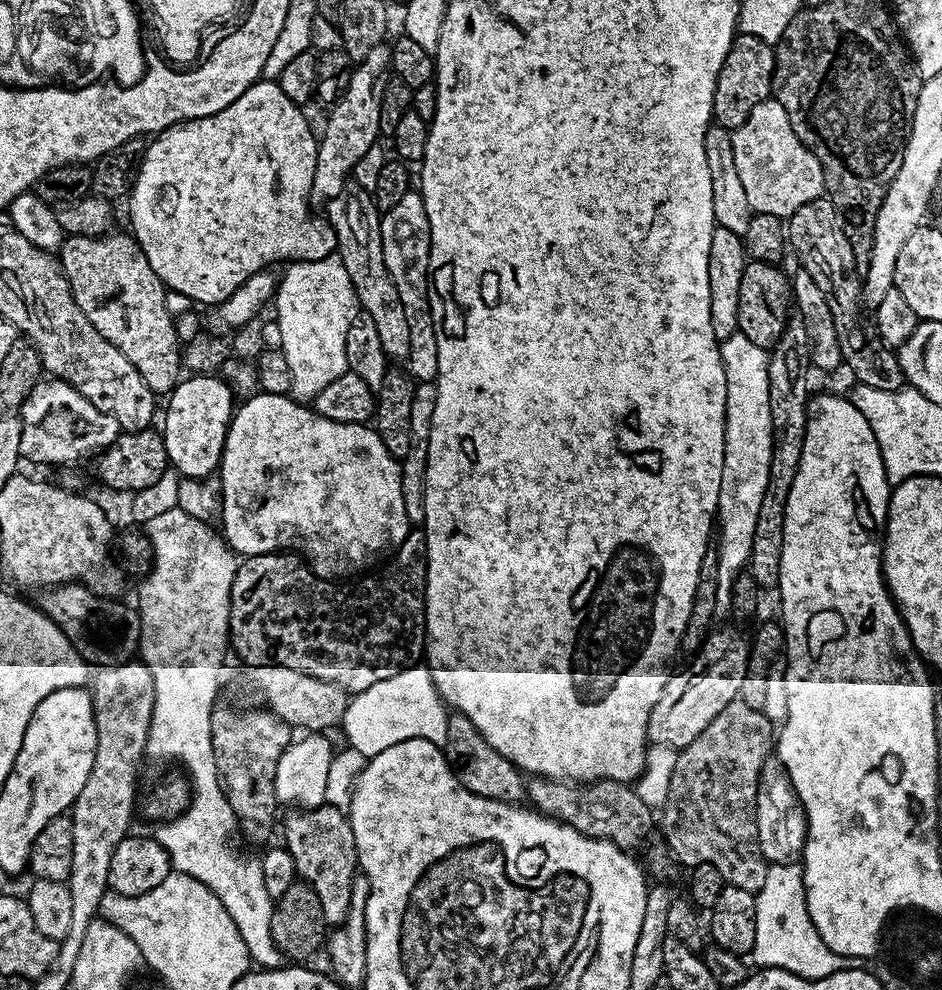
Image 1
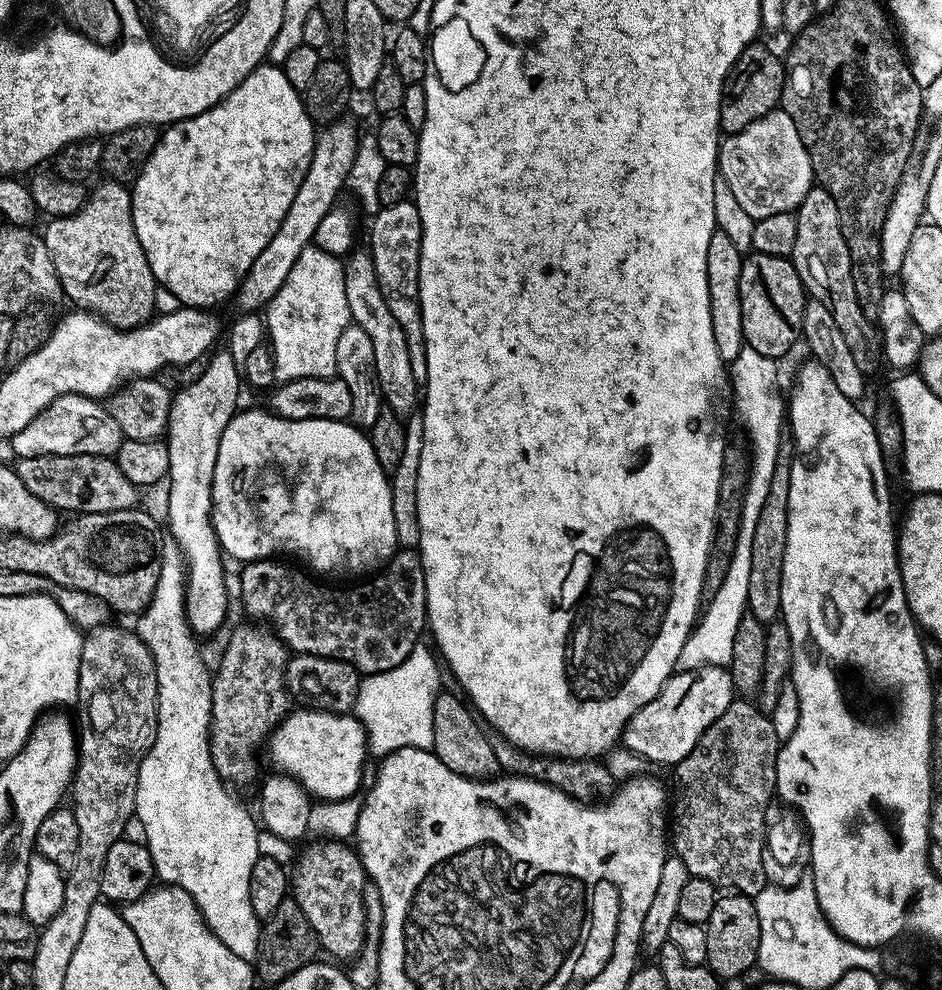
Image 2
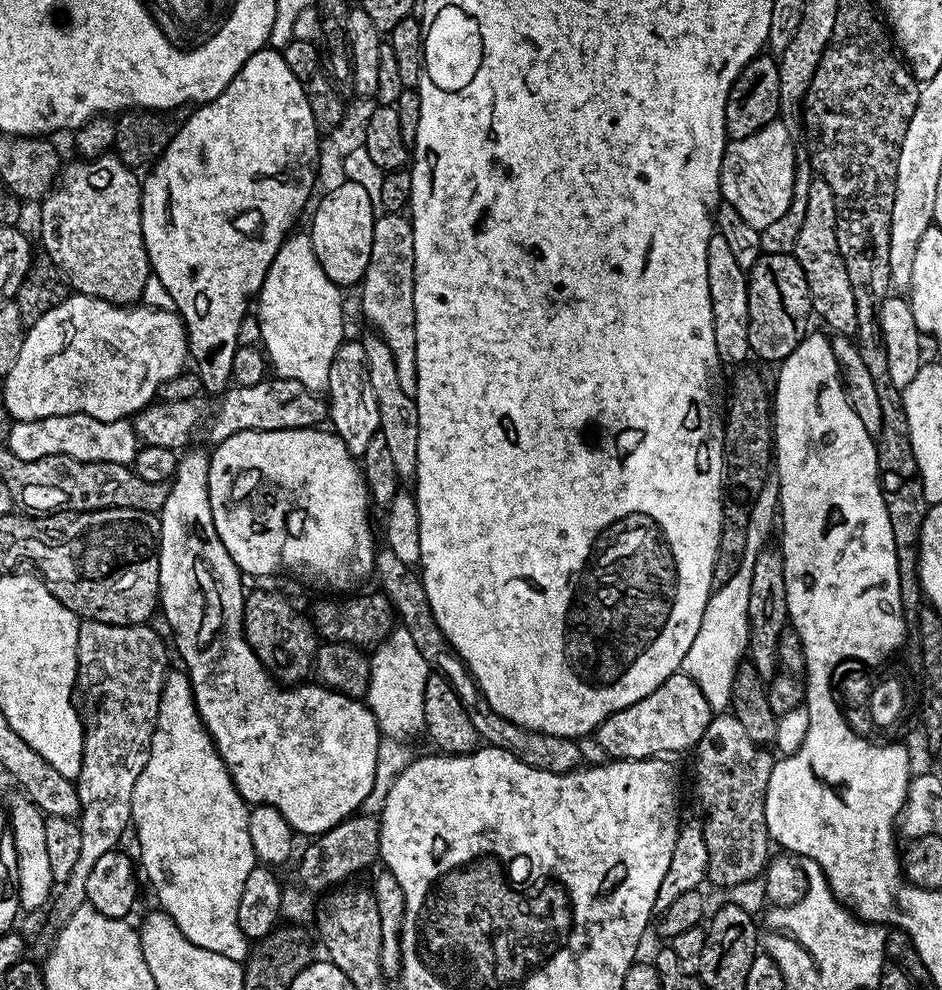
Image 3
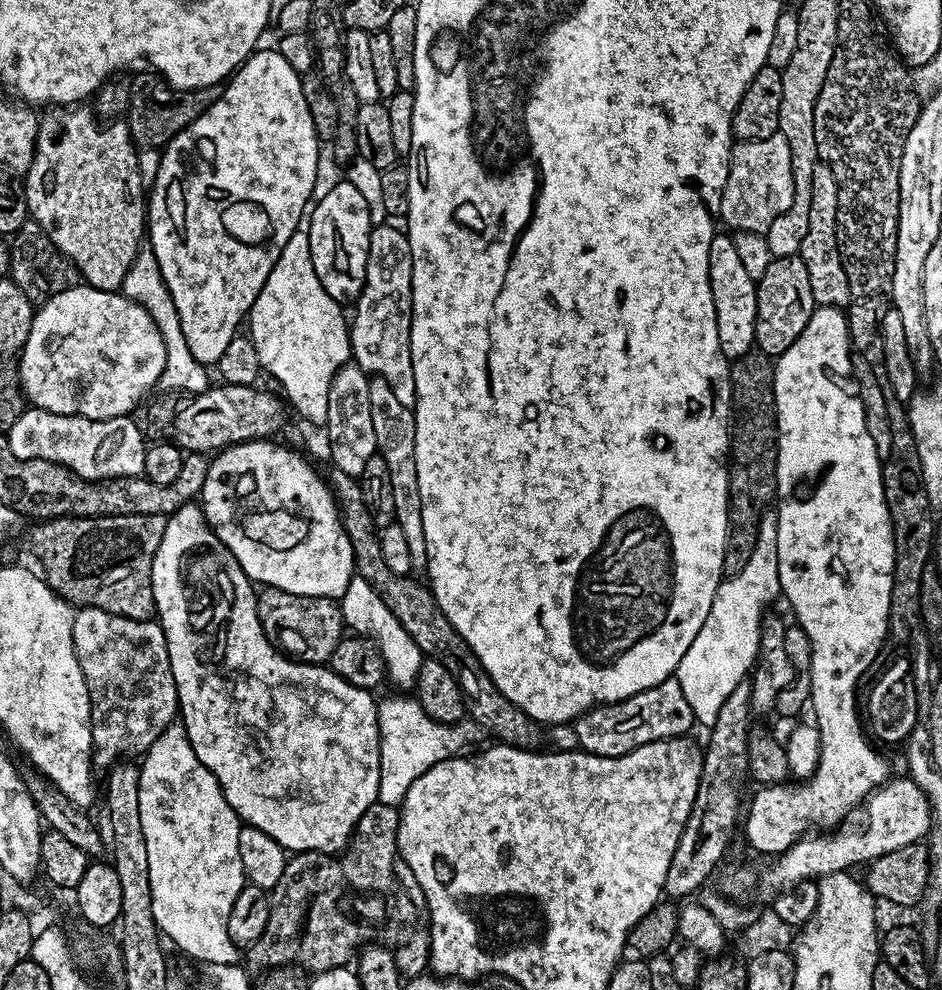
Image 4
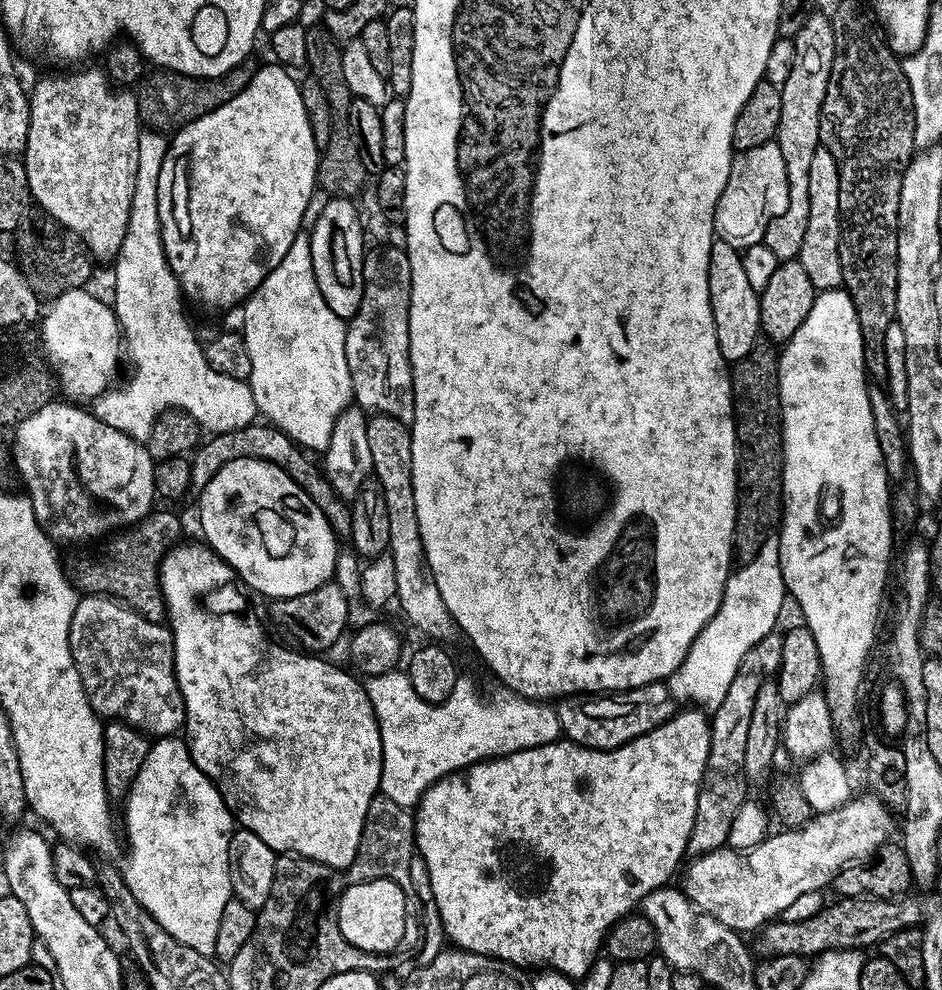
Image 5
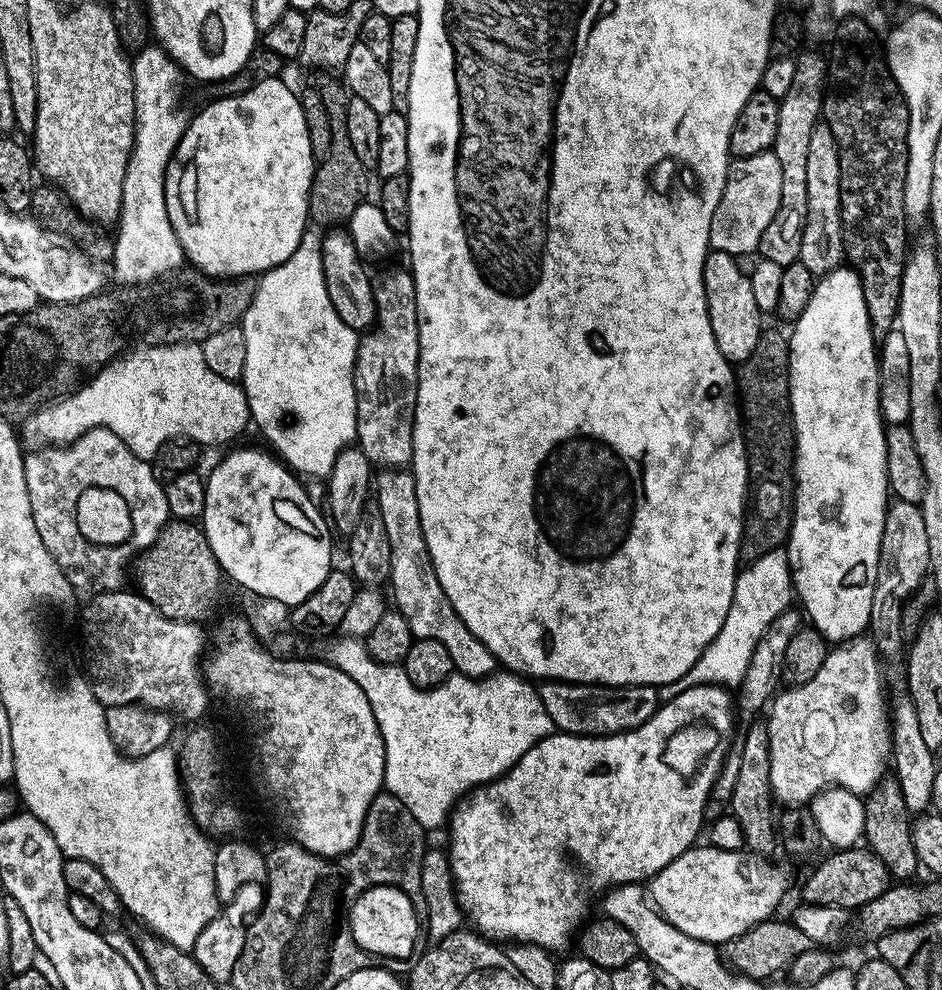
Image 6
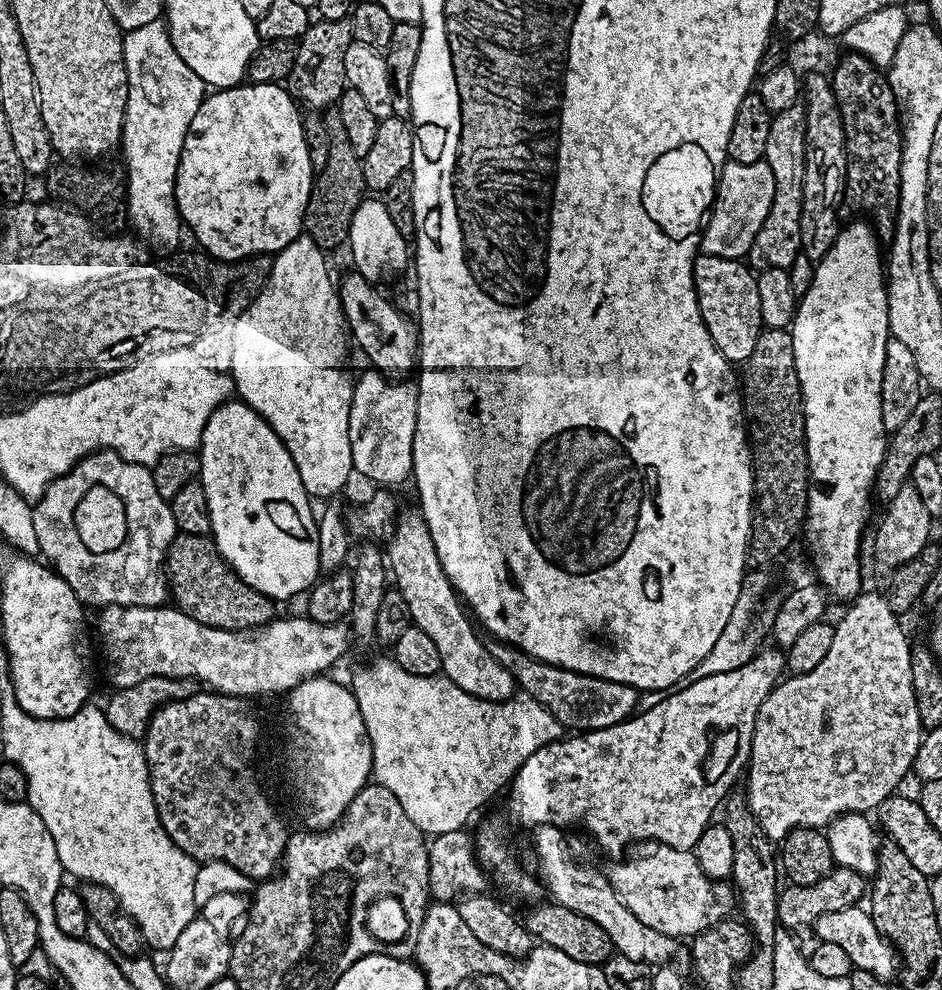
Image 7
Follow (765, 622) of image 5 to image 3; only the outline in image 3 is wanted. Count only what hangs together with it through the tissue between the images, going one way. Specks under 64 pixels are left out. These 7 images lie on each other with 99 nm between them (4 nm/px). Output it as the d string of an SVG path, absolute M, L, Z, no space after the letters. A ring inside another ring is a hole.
M766 486L753 502L749 514L750 526L746 530L746 554L742 558L742 566L738 566L737 574L732 575L727 583L715 589L708 597L702 623L681 664L681 671L698 684L714 712L722 712L729 707L733 678L747 651L750 579L754 574L754 558L769 543L768 535L771 532L773 535L774 525L778 520L779 498L779 487Z

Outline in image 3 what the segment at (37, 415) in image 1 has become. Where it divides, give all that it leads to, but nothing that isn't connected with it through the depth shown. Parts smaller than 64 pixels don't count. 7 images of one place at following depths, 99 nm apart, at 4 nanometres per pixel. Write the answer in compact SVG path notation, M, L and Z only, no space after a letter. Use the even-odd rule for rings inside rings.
M82 414L51 416L45 420L21 420L13 423L8 432L6 447L18 458L37 460L43 456L69 456L86 462L114 462L131 465L136 459L138 441L136 431L128 420L102 422Z

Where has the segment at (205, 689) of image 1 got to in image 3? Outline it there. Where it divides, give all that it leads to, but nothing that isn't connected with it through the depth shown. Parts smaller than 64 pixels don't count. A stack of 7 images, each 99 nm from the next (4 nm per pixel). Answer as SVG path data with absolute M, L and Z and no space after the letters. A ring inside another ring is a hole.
M169 671L164 678L164 689L162 690L162 698L158 706L158 718L156 719L156 729L152 735L148 761L142 770L142 774L138 774L138 782L134 782L132 824L134 825L134 832L136 828L137 838L140 839L141 861L139 860L139 863L142 865L143 875L144 872L148 875L148 880L152 883L152 888L156 891L157 898L160 899L159 907L176 923L178 930L182 930L182 934L186 938L190 938L190 942L194 942L194 946L202 946L202 950L220 952L222 958L230 958L241 962L248 959L250 941L244 937L242 930L238 926L238 902L242 902L242 890L246 886L246 877L250 875L250 870L258 867L254 846L251 845L250 830L247 829L249 811L249 805L245 804L244 799L238 794L238 790L230 778L223 758L216 753L216 748L212 745L212 739L209 738L208 732L204 729L204 723L198 714L196 703L194 702L192 683L188 681L187 675L183 671Z

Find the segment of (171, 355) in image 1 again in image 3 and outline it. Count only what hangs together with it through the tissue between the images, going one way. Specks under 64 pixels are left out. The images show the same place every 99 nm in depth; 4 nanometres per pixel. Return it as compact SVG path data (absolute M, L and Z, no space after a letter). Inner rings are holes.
M115 154L100 156L97 160L77 159L75 163L63 169L62 182L57 183L39 205L40 240L48 255L45 257L56 267L73 293L121 306L135 305L143 297L150 275L140 217L141 177Z

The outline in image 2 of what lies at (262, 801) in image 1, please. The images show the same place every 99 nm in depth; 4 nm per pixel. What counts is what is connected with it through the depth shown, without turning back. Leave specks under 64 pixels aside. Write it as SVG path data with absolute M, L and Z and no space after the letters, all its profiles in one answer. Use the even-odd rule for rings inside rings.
M247 623L238 625L229 634L220 669L217 672L215 669L212 676L212 721L208 727L208 745L216 773L229 785L255 782L260 772L256 765L256 747L267 741L290 711L286 675L290 649L271 631Z

